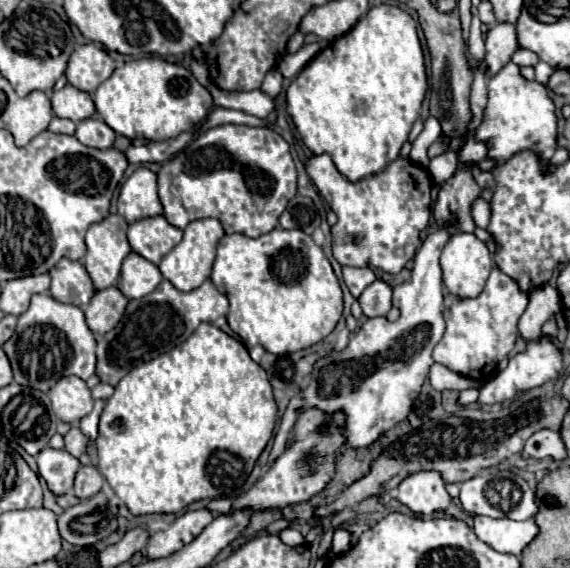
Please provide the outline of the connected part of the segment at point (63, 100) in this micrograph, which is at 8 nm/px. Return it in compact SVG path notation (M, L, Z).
M66 84L62 90L56 90L52 94L52 110L56 116L74 122L82 122L96 112L90 94L74 88L72 84Z

